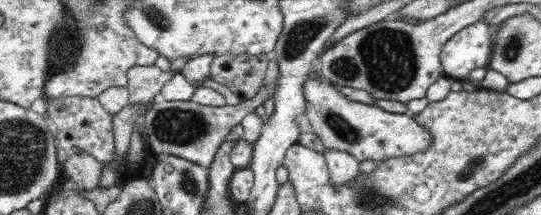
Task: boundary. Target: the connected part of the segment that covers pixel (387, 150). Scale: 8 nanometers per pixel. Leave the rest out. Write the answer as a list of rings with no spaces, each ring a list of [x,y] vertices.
[[[311,73],[302,84],[305,118],[309,129],[321,138],[325,147],[353,154],[359,162],[372,158],[377,163],[426,149],[430,134],[410,114],[395,114],[377,105],[368,105],[345,95],[339,86],[320,73]]]

